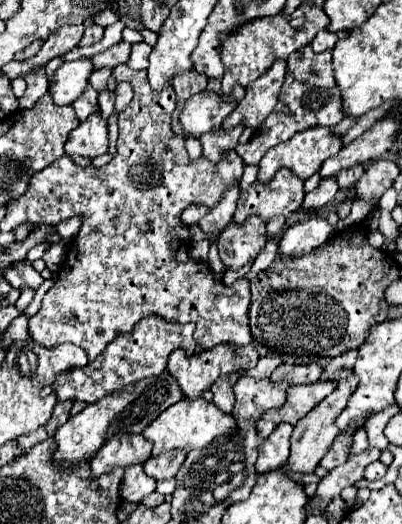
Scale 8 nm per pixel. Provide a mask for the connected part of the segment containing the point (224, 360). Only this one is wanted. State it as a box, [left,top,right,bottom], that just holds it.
[168,343,258,399]

